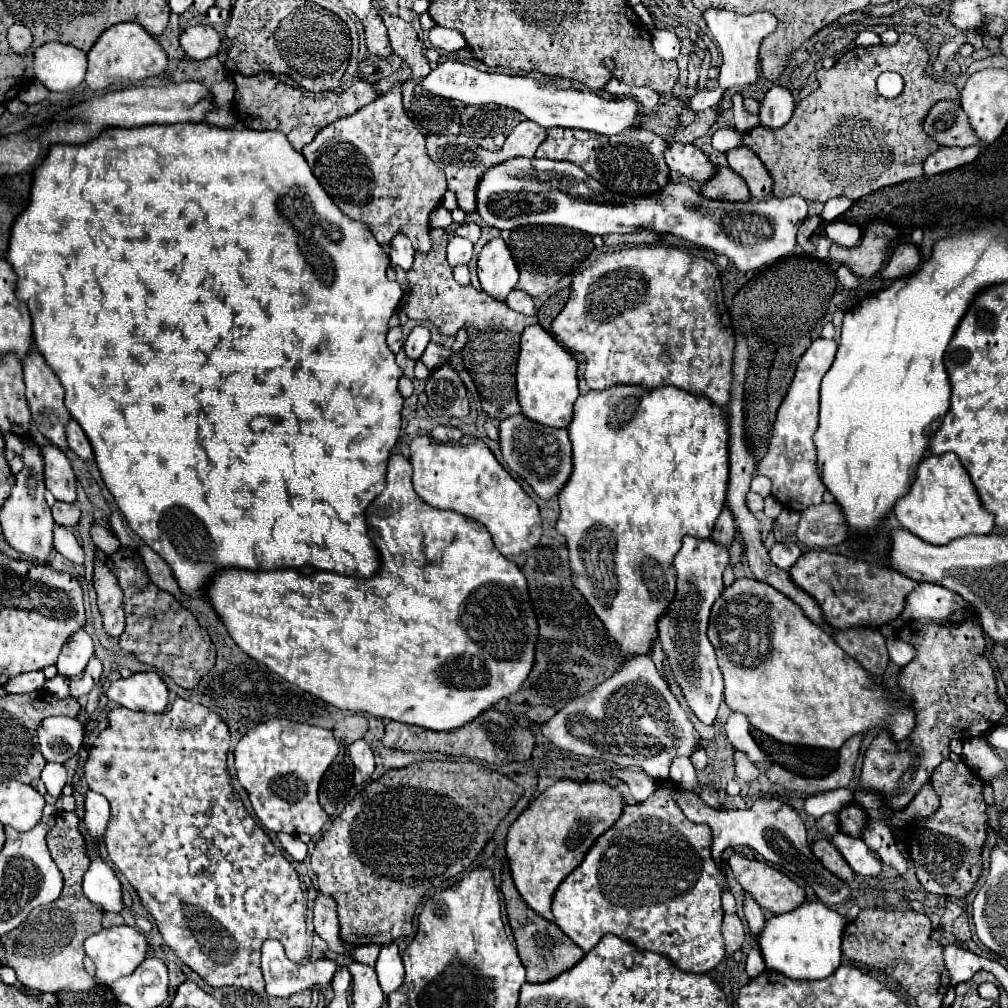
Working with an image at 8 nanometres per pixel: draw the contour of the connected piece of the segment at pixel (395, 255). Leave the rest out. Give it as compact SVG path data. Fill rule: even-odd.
M397 236L391 244L389 244L389 258L393 266L401 266L403 270L409 270L413 266L415 260L415 250L411 246L411 240L407 240L405 236Z

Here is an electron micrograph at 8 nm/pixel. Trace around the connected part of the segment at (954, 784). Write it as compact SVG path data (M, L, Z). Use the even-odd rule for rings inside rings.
M945 760L939 768L935 768L931 784L939 794L941 806L929 820L923 820L915 828L911 854L917 866L917 878L929 894L965 898L983 870L981 850L987 842L989 828L987 804L983 800L983 782L963 760Z

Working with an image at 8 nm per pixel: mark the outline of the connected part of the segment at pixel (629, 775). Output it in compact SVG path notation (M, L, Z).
M613 768L609 770L609 778L611 780L619 780L623 784L629 786L631 796L637 802L643 802L651 792L655 792L655 780L651 776L647 776L645 772L635 772L635 770L621 770L621 768Z

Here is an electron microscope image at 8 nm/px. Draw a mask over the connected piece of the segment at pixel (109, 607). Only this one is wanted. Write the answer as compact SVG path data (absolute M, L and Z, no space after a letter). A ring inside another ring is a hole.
M99 564L95 570L95 590L99 610L103 614L103 626L107 634L121 636L125 628L125 614L123 614L123 592L115 582L115 576L105 564Z

